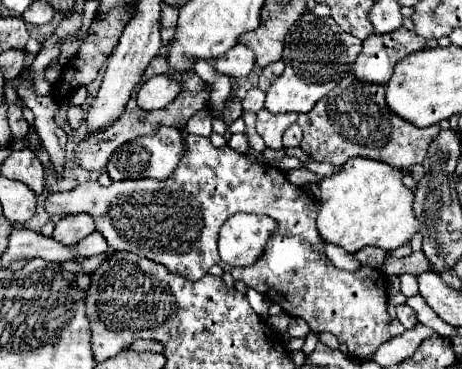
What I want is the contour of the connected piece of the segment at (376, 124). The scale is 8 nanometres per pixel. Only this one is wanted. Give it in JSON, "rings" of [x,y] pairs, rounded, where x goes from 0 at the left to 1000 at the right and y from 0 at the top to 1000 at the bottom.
{"rings":[[[751,198],[703,268],[690,268],[677,301],[647,312],[643,333],[656,350],[652,404],[682,436],[716,447],[747,447],[764,425],[794,425],[881,458],[920,431],[933,377],[950,360],[950,339],[911,350],[851,312],[833,279],[833,230],[777,220],[760,198]]]}

